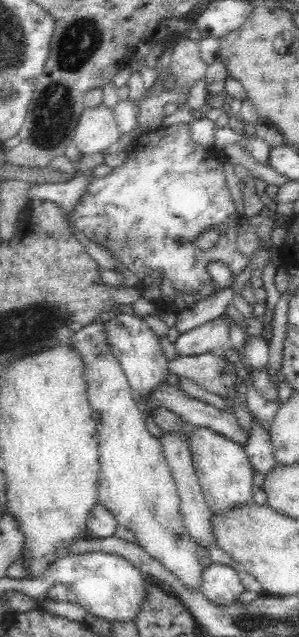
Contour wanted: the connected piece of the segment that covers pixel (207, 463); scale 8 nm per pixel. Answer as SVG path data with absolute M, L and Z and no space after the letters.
M194 429L189 440L192 462L204 494L205 502L212 513L224 513L252 500L254 470L244 452L244 446L210 430Z

